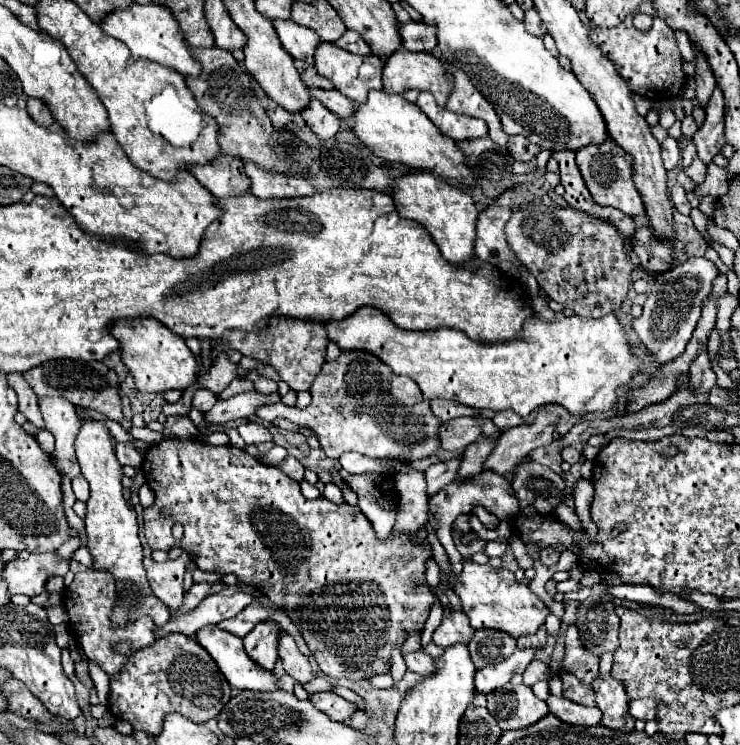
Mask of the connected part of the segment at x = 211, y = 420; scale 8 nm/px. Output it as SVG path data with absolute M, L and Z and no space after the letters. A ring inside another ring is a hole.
M257 391L241 393L231 399L217 401L207 413L203 413L203 419L207 425L225 425L233 419L245 419L245 417L253 415L259 405L277 403L277 401L281 401L279 393L275 393L275 395L259 395Z

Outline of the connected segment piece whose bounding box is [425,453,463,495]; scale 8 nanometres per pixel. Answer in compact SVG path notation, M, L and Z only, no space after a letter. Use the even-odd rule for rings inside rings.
M455 455L453 459L449 461L441 461L437 465L431 465L425 473L427 473L427 491L429 495L433 495L437 489L445 487L447 483L451 483L455 477L457 477L457 471L459 471L459 465L461 465L461 459L463 455Z

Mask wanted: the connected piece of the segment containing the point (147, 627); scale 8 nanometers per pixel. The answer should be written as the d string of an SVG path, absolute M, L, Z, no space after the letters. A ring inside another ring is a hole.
M87 569L83 573L77 573L73 583L65 589L63 605L71 617L71 629L77 635L87 659L95 659L105 669L107 675L115 675L119 669L123 669L123 663L127 661L127 657L113 651L113 645L117 645L119 641L131 641L133 651L139 651L155 641L155 637L153 637L155 623L149 617L141 617L139 621L135 621L123 629L111 629L109 613L111 613L113 603L115 603L115 581L105 571Z

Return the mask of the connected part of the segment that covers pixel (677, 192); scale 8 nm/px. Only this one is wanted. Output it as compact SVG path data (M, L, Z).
M675 183L675 185L671 187L671 191L669 191L669 197L671 197L671 201L673 201L673 205L675 205L675 209L677 209L679 213L689 215L691 203L687 201L687 193L685 193L685 189L683 189L681 185Z

